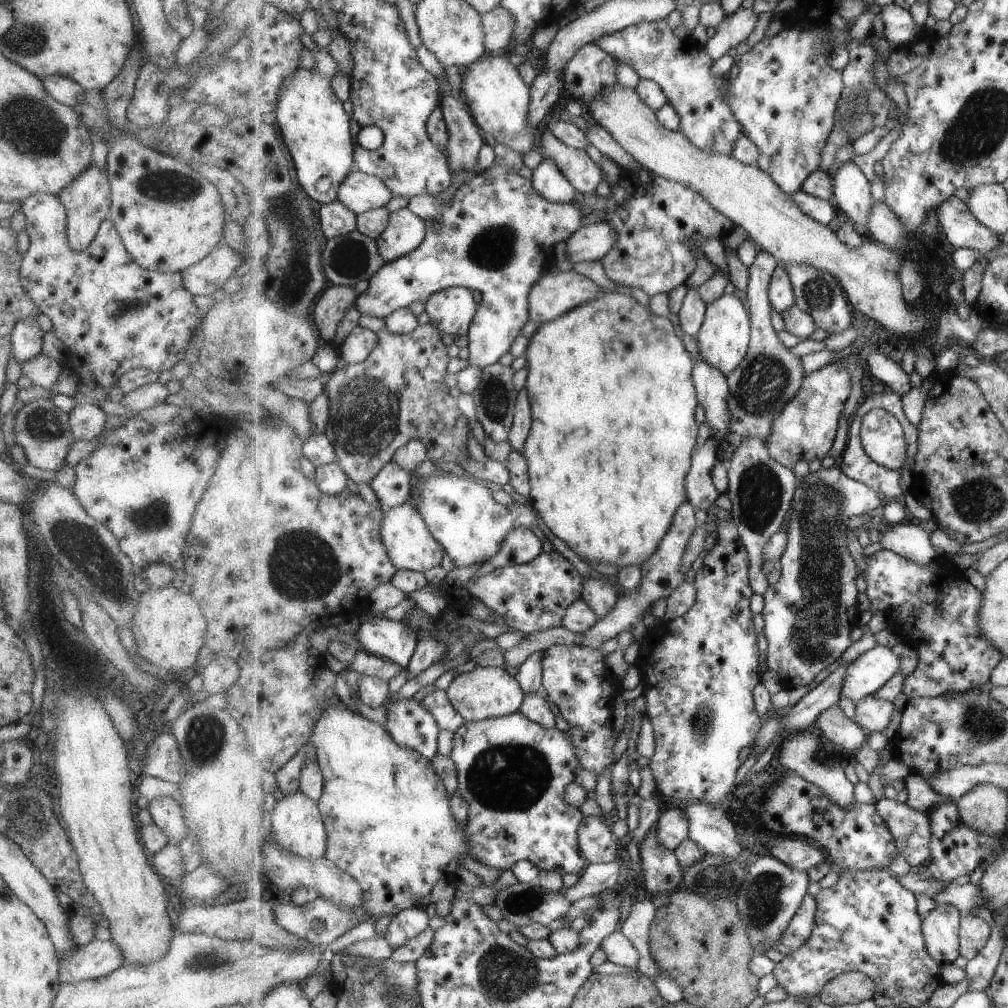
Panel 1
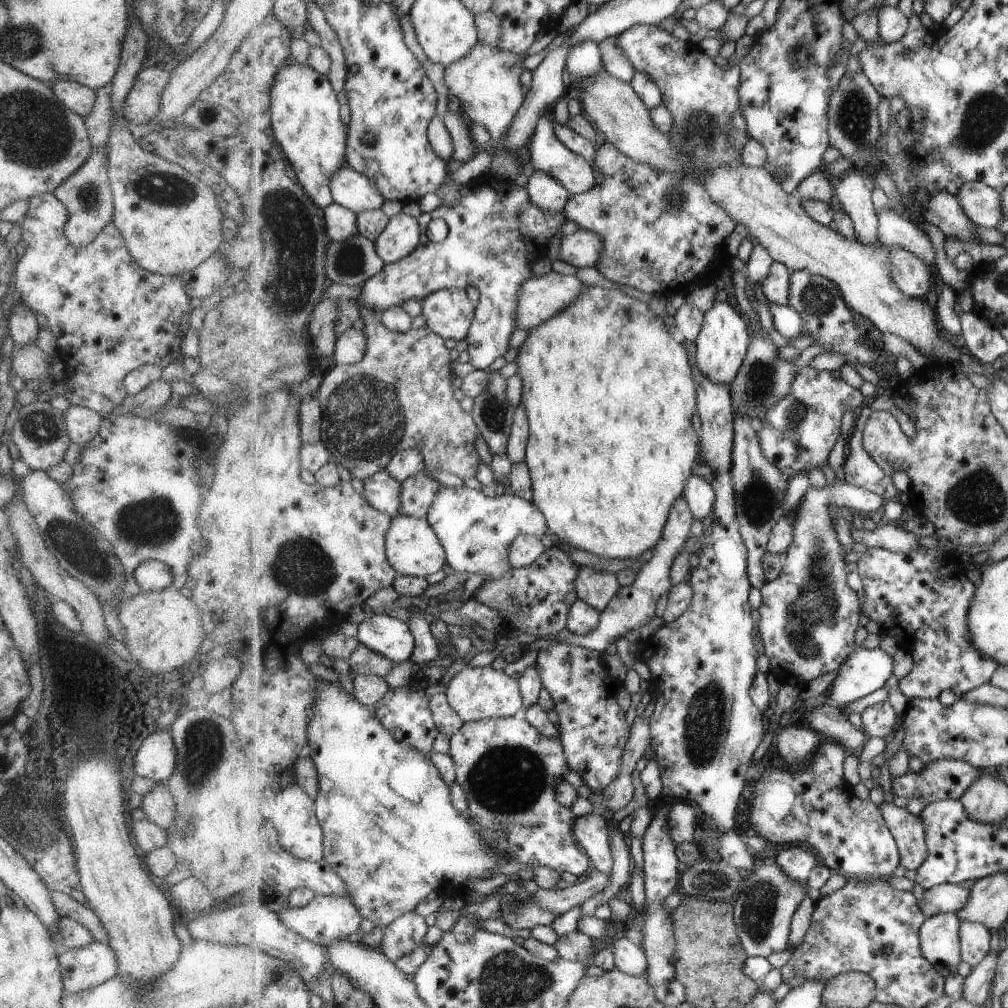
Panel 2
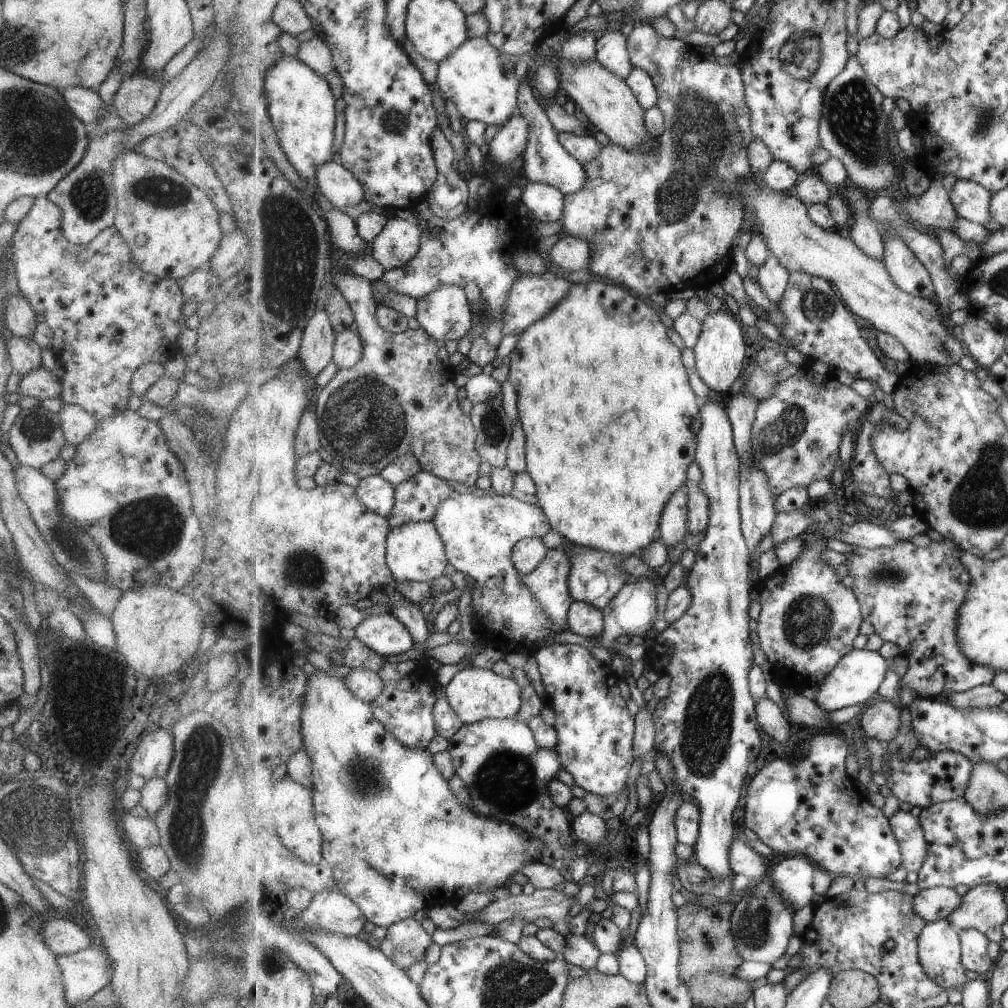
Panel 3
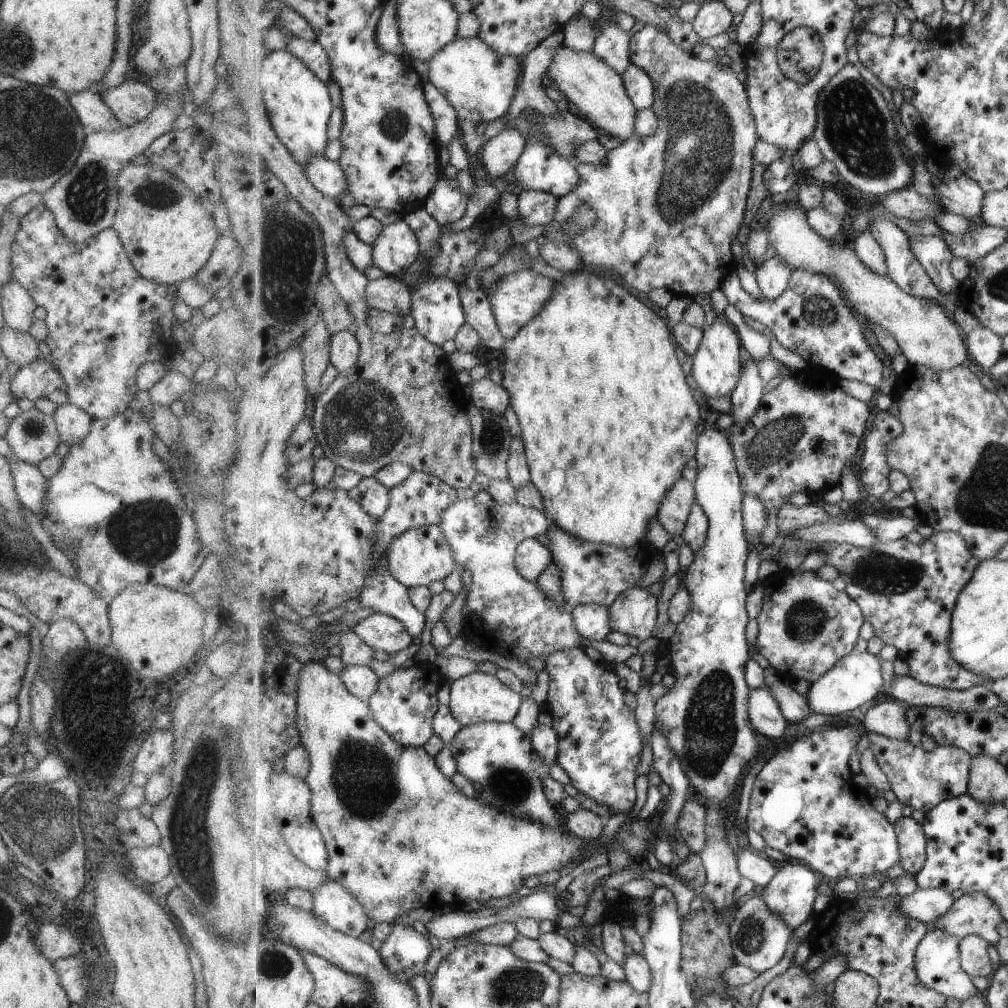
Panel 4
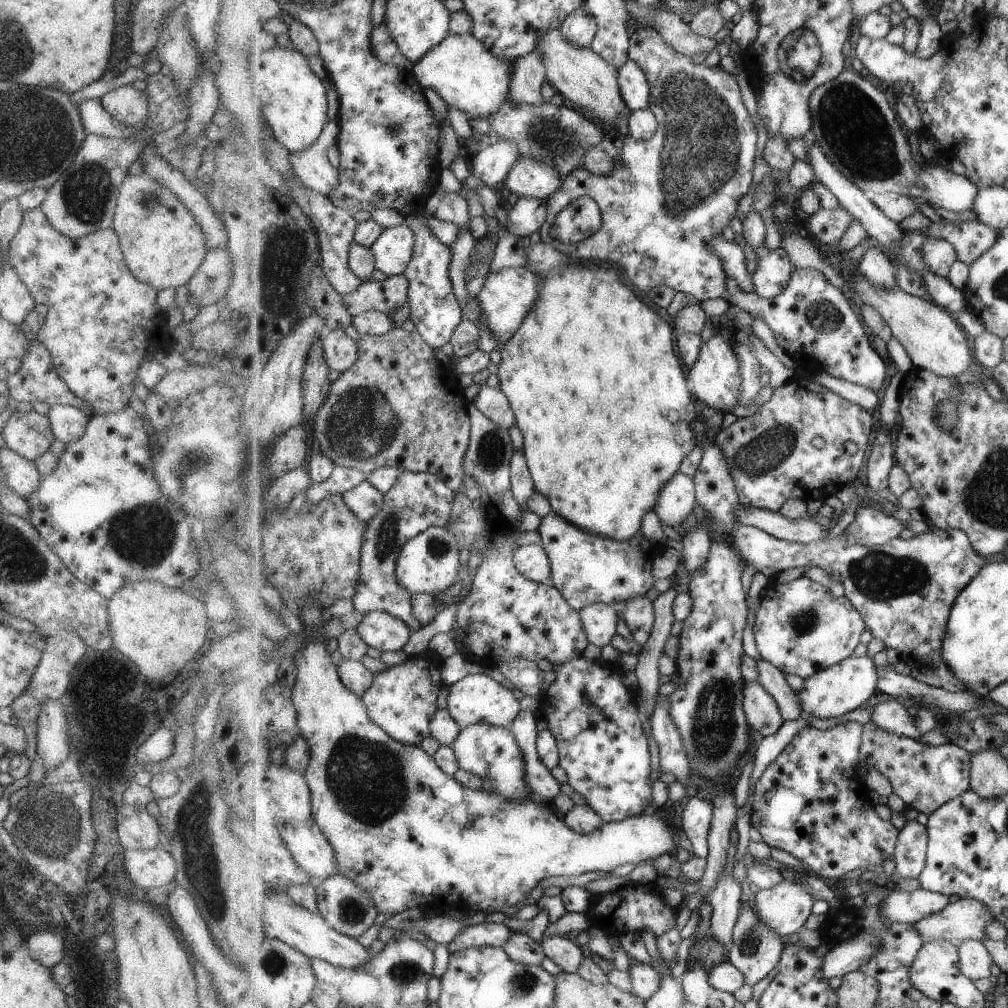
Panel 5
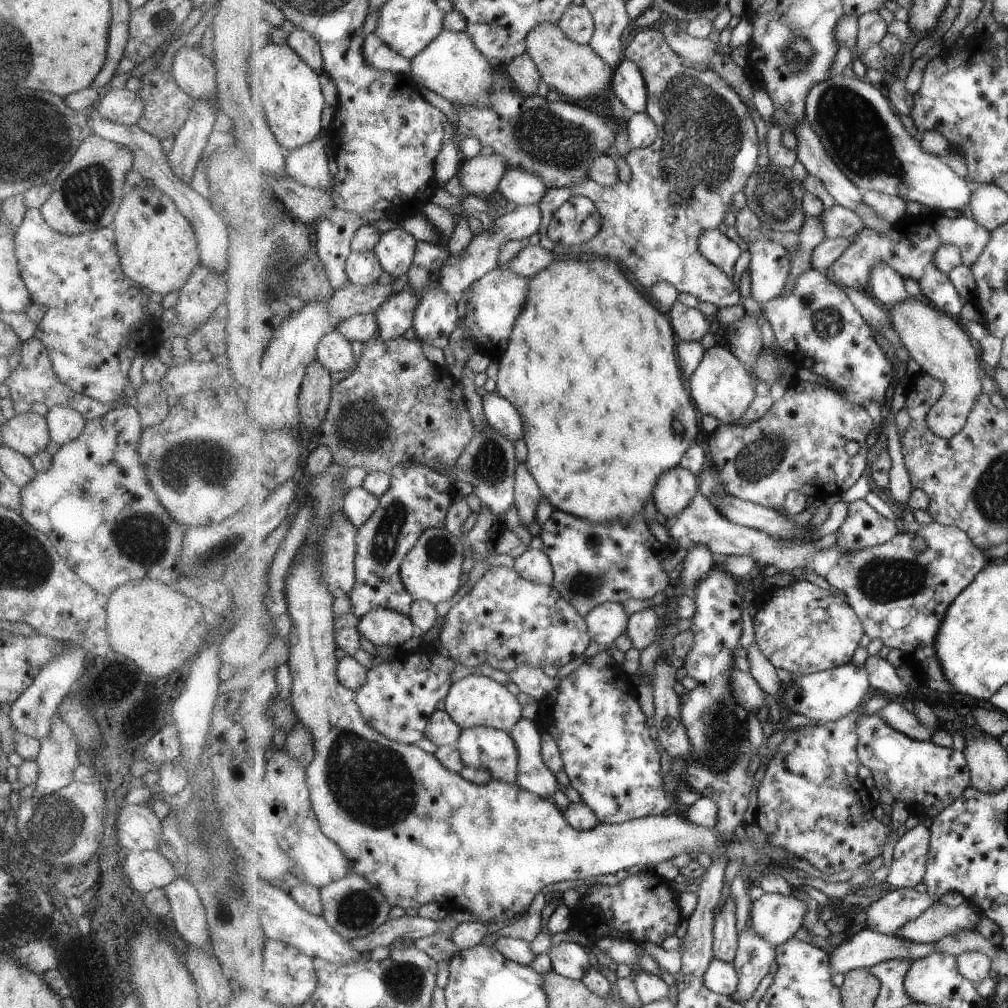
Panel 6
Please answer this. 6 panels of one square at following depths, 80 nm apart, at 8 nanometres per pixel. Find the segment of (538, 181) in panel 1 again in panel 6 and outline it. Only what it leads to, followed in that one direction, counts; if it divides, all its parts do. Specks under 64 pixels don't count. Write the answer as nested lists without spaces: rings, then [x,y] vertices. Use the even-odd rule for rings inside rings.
[[[538,204],[517,206],[513,211],[496,218],[492,223],[479,231],[462,253],[450,255],[438,270],[438,286],[446,293],[459,294],[468,289],[473,282],[483,278],[488,272],[497,269],[499,254],[505,242],[523,240],[537,233],[542,223],[542,210]]]

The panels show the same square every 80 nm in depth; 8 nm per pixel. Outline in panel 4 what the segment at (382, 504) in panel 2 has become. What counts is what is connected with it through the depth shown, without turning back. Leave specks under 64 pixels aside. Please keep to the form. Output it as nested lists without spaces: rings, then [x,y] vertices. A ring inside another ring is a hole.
[[[375,477],[364,479],[349,492],[372,517],[380,519],[390,503],[390,490]]]

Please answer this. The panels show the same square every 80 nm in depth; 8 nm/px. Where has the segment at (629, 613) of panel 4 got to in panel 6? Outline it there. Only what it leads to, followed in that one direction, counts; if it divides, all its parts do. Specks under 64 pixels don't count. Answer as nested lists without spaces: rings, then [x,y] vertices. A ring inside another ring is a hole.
[[[650,607],[630,615],[626,634],[630,637],[633,647],[643,652],[655,642],[660,628],[660,616]]]

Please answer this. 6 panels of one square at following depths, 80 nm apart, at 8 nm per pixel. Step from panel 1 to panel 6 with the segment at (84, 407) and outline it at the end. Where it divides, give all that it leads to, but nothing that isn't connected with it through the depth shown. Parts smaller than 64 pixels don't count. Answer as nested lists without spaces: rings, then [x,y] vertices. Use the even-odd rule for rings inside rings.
[[[62,406],[51,407],[44,417],[50,440],[59,445],[75,440],[83,430],[86,421],[80,412]]]

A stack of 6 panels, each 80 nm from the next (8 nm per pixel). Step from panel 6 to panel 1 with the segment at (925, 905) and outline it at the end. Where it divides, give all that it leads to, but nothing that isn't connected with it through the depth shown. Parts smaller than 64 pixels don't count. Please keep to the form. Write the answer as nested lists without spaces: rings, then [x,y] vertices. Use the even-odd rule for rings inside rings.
[[[955,881],[949,883],[931,898],[937,905],[951,905],[957,907],[963,915],[969,915],[971,908],[985,904],[986,899],[982,895],[982,889],[978,884],[957,884]]]

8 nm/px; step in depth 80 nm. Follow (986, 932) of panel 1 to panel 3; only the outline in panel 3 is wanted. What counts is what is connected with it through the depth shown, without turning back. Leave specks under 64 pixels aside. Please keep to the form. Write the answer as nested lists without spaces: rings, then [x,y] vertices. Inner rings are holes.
[[[967,929],[960,933],[960,939],[963,966],[979,975],[990,975],[996,960],[991,960],[987,950],[987,946],[991,944],[989,937],[980,930]]]

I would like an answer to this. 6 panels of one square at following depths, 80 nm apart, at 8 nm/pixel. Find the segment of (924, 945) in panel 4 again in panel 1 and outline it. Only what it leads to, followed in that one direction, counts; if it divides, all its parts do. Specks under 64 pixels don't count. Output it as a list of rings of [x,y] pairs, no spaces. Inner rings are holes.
[[[937,905],[923,921],[923,932],[931,956],[941,964],[952,963],[961,955],[962,912],[951,905]]]

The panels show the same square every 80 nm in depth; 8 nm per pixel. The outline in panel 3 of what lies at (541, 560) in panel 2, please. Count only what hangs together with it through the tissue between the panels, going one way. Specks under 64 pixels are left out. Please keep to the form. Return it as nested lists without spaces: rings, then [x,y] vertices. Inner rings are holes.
[[[549,549],[543,562],[528,575],[521,575],[524,585],[531,589],[552,620],[552,631],[568,628],[568,612],[573,604],[570,591],[572,562],[562,550]]]

